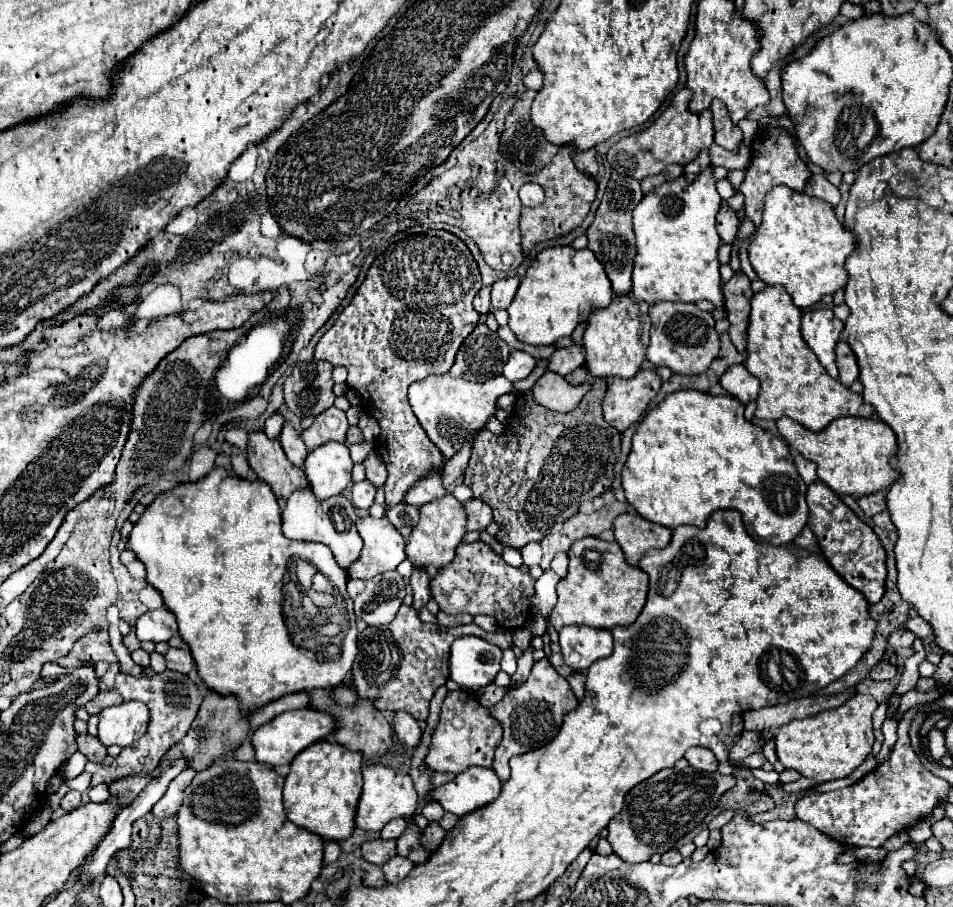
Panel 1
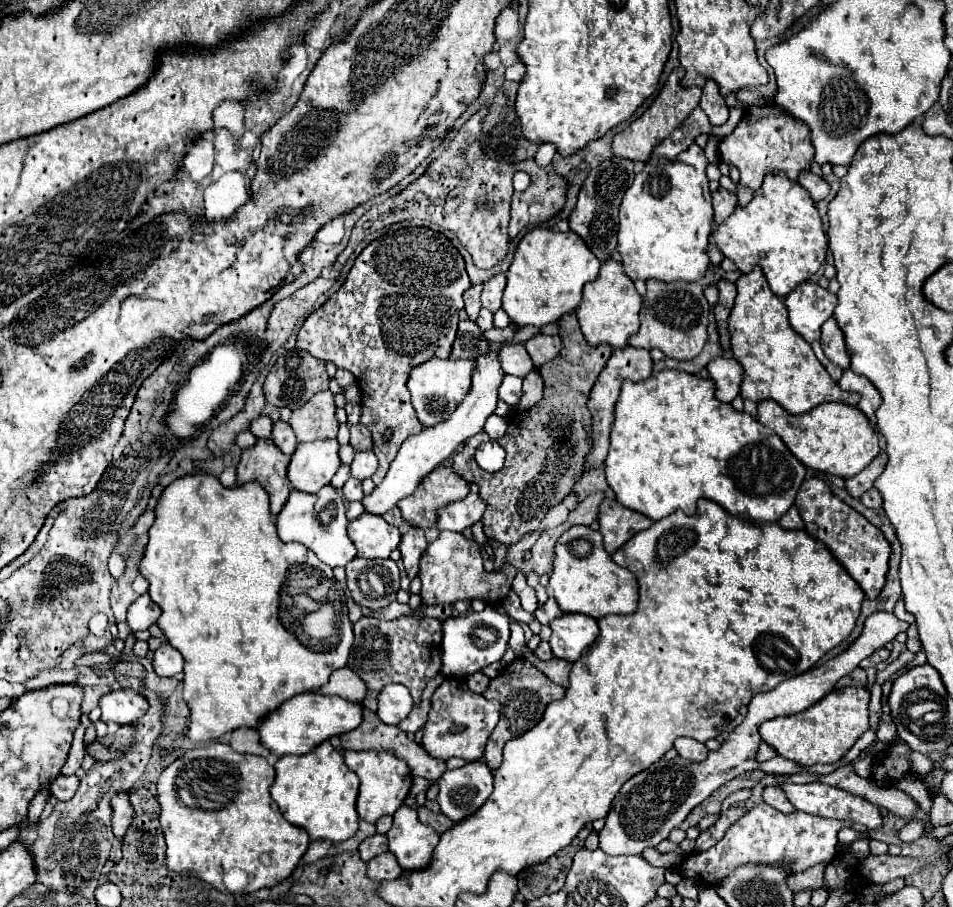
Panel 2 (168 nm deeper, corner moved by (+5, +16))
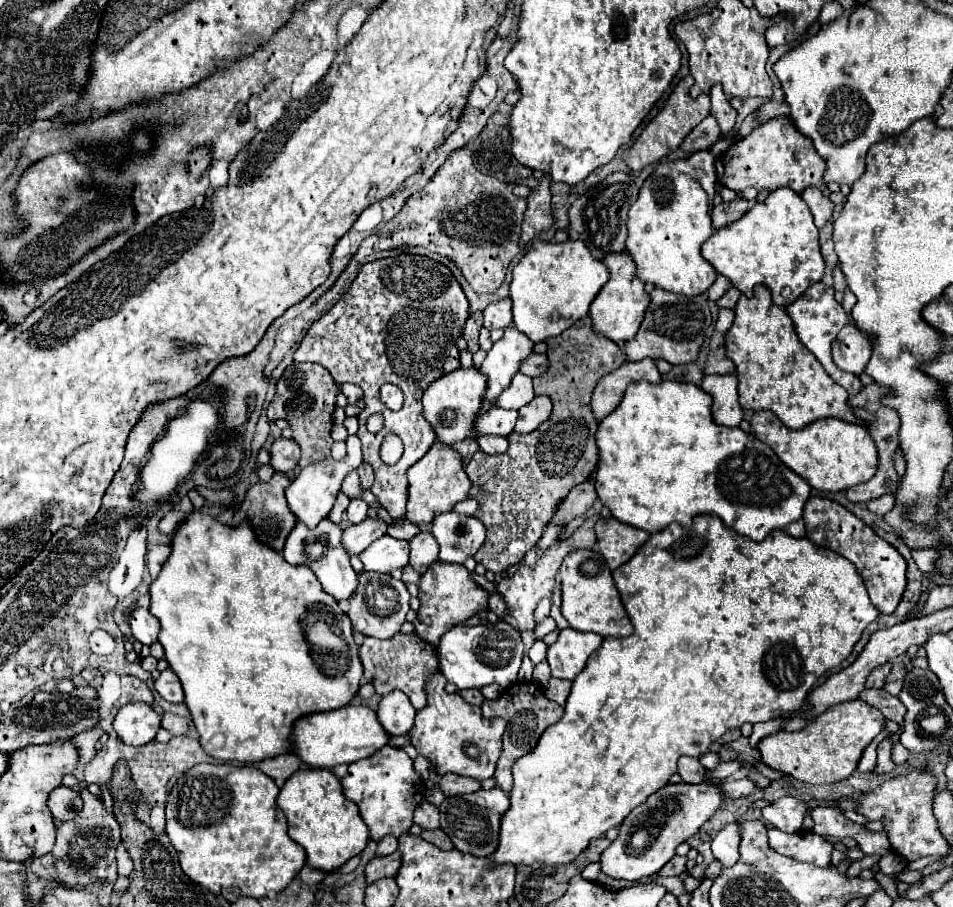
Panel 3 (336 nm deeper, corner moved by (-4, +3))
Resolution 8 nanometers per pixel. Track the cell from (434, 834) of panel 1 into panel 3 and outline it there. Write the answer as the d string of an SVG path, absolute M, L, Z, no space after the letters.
M433 829L433 831L421 831L421 837L423 837L425 841L429 841L429 843L433 843L435 847L443 849L443 851L453 849L453 845L451 845L449 837L447 837L447 835L445 835L441 829Z

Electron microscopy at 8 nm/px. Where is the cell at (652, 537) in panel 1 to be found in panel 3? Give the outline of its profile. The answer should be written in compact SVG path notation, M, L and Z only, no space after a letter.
M613 517L599 519L595 523L595 533L597 533L599 551L605 557L611 571L627 563L649 537L647 531L635 529L631 525L623 525Z

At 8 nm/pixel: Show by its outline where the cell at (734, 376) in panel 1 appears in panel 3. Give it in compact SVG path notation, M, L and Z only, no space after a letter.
M705 375L701 391L713 397L711 415L713 421L725 427L739 427L743 421L743 409L737 401L737 377L735 375Z

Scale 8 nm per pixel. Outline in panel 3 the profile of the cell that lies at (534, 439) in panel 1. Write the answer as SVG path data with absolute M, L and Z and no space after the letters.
M591 317L577 321L567 333L547 339L547 373L533 379L535 393L547 395L553 401L551 417L533 433L511 433L509 447L501 455L485 455L477 451L467 465L471 479L469 497L479 503L475 517L485 525L487 537L475 553L475 561L487 571L499 573L517 565L527 551L541 539L547 521L555 513L555 505L567 493L587 481L597 467L597 419L591 411L591 395L597 381L625 363L625 353L617 343L593 331Z

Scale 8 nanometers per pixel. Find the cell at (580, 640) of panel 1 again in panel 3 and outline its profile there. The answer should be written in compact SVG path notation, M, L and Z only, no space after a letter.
M563 629L559 639L547 649L547 663L551 675L557 679L573 681L585 667L589 655L599 649L603 637L575 629Z

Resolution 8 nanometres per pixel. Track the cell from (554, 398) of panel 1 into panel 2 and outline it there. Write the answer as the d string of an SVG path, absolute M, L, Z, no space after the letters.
M534 368L526 378L524 378L524 388L522 388L522 398L516 406L516 410L528 410L532 408L540 398L542 398L542 388L544 388L544 380L538 368Z

